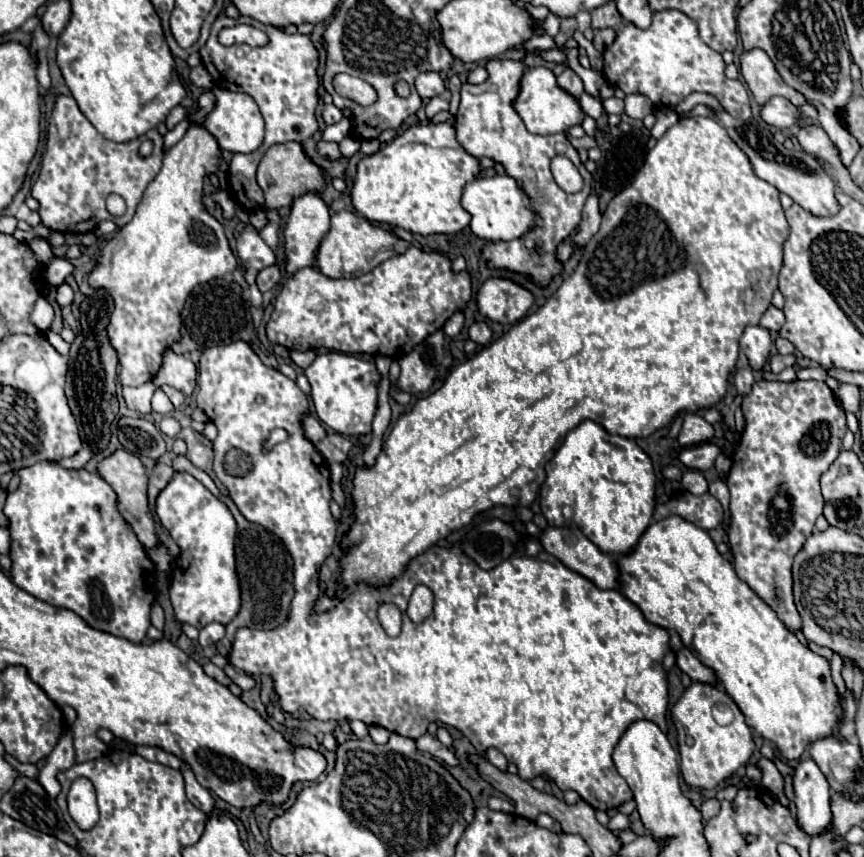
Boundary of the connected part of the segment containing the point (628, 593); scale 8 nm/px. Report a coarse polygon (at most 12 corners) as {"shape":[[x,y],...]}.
{"shape":[[667,517],[619,559],[623,593],[689,633],[785,759],[839,733],[829,661]]}

